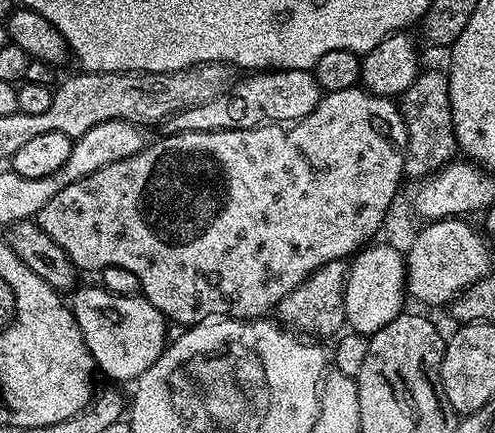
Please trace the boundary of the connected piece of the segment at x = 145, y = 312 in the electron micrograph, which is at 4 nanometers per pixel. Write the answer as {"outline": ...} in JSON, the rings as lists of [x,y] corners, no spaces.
{"outline":[[[103,286],[95,287],[77,287],[71,293],[72,317],[78,322],[78,330],[82,330],[82,338],[90,350],[93,365],[97,369],[101,368],[112,379],[109,381],[134,382],[142,374],[146,374],[146,370],[150,370],[150,366],[154,366],[154,362],[158,362],[158,358],[164,353],[169,339],[166,317],[143,294],[119,296],[108,292]]]}

